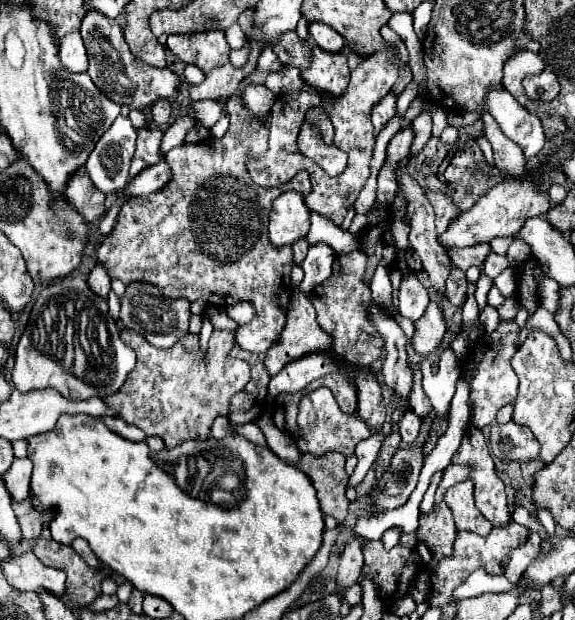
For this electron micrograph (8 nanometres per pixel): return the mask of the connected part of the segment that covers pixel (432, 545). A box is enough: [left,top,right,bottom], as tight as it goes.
[417,502,455,572]

